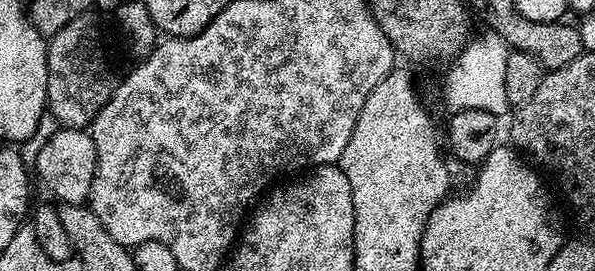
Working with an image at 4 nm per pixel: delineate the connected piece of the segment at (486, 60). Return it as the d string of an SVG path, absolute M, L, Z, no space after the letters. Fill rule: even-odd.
M484 31L478 37L469 40L460 56L455 58L456 70L445 75L444 97L448 100L449 110L490 111L490 115L500 119L510 109L506 97L506 59L510 50L497 33Z

